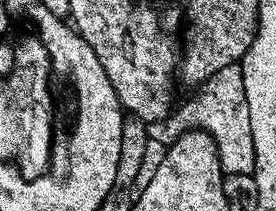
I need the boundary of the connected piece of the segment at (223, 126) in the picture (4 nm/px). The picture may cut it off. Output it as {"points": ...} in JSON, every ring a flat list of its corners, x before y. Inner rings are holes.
{"points":[[240,63,219,69,211,78,196,88,194,99,174,110,162,123,148,124,149,138,171,144,182,131,206,131,215,141,221,170,225,175,252,175,255,169,255,145,251,137,251,109,247,109,247,93,243,93,243,73]]}

